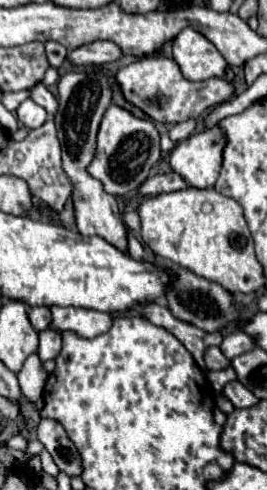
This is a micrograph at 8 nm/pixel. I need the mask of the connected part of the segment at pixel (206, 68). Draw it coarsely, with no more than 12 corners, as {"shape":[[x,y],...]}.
{"shape":[[186,27],[172,41],[174,61],[190,81],[224,77],[222,53]]}

